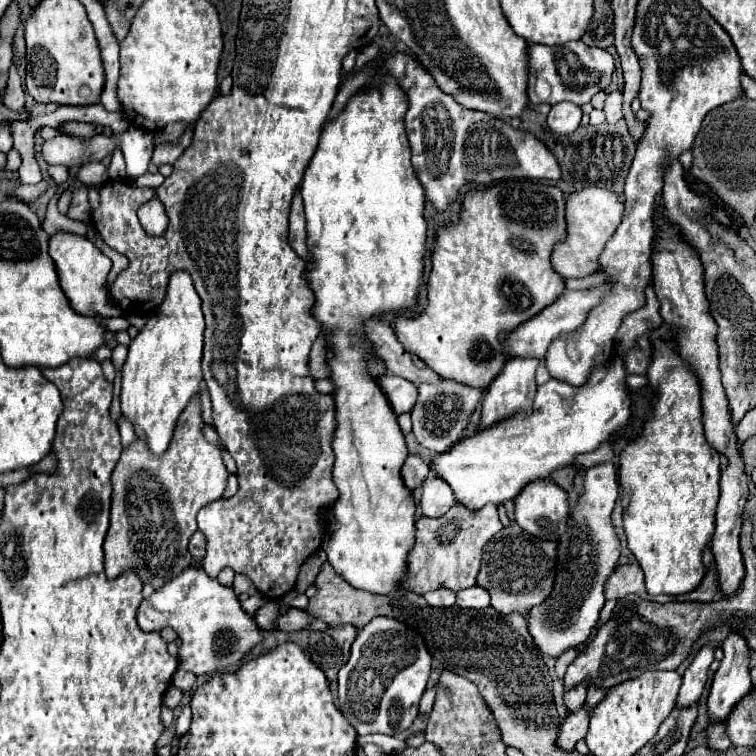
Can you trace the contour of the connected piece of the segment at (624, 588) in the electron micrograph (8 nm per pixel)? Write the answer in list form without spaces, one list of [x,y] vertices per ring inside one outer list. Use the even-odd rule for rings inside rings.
[[[638,563],[630,565],[620,565],[614,575],[606,583],[606,599],[622,599],[628,593],[640,595],[646,599],[646,585],[644,585],[644,575]]]

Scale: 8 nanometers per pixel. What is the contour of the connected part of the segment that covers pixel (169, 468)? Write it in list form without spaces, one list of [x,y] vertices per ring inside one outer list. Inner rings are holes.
[[[198,391],[184,407],[174,429],[174,439],[164,455],[152,457],[148,445],[140,439],[134,439],[122,449],[112,471],[112,511],[104,539],[108,579],[132,569],[142,583],[152,583],[154,589],[160,589],[166,581],[190,567],[188,541],[198,529],[196,513],[208,505],[208,501],[220,499],[228,483],[222,449],[204,439],[204,425]]]

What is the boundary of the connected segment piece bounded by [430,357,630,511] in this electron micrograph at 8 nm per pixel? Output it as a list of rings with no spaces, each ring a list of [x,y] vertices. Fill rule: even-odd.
[[[620,357],[612,359],[608,365],[596,367],[582,387],[572,387],[568,383],[550,379],[548,383],[538,387],[534,397],[532,415],[528,417],[512,417],[512,421],[500,421],[500,425],[492,425],[492,429],[478,429],[476,433],[462,437],[452,449],[438,453],[432,457],[432,467],[436,477],[444,479],[456,497],[458,503],[476,511],[488,503],[500,505],[520,493],[520,489],[528,481],[548,479],[556,469],[564,465],[572,465],[572,459],[578,453],[594,451],[604,441],[614,441],[614,435],[630,421],[630,397],[626,393],[626,369]]]

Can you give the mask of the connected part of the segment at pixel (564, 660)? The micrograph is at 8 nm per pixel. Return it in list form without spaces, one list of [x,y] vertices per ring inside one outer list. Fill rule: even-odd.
[[[570,649],[570,651],[566,651],[558,661],[556,661],[556,675],[562,679],[564,677],[564,673],[566,673],[566,667],[572,663],[576,659],[576,651],[574,649]]]

